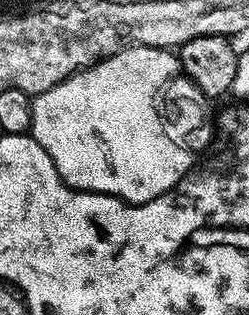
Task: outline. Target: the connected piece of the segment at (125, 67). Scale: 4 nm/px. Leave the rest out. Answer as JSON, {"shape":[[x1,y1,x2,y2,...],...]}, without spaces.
{"shape":[[134,45,131,49,125,49,116,55,97,61,89,69,81,69,78,73,61,81,56,87,37,94,33,98,32,123,28,132,36,139,36,143,40,143,40,147,44,147,44,151,48,151,56,171,67,185,71,185,73,189,82,189,86,193,107,193,113,197,119,197,121,201,139,205,164,195,169,189,176,187,176,183,180,183,180,179,186,176,191,169,195,168,196,162,191,157,186,157,186,153,182,153,182,149,174,149,174,145,170,145,170,141,166,141,166,137,162,137,162,131,158,130,158,121,154,121,154,113,150,113,150,97,154,97,154,89,158,89,158,81,166,81,166,77,170,76,170,65,180,65,177,56,171,50]]}

